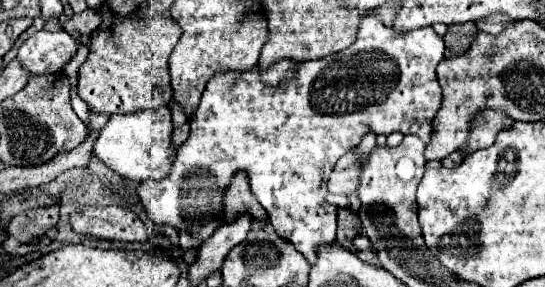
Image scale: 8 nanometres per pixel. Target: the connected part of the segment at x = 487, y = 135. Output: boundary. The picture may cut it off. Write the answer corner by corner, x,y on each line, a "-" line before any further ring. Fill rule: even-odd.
482,111
472,123
470,123
470,133
464,145
460,145
462,157
472,155
478,149
490,147
496,141
496,135
504,129
510,129
514,125
512,119
508,119
504,113
500,111

